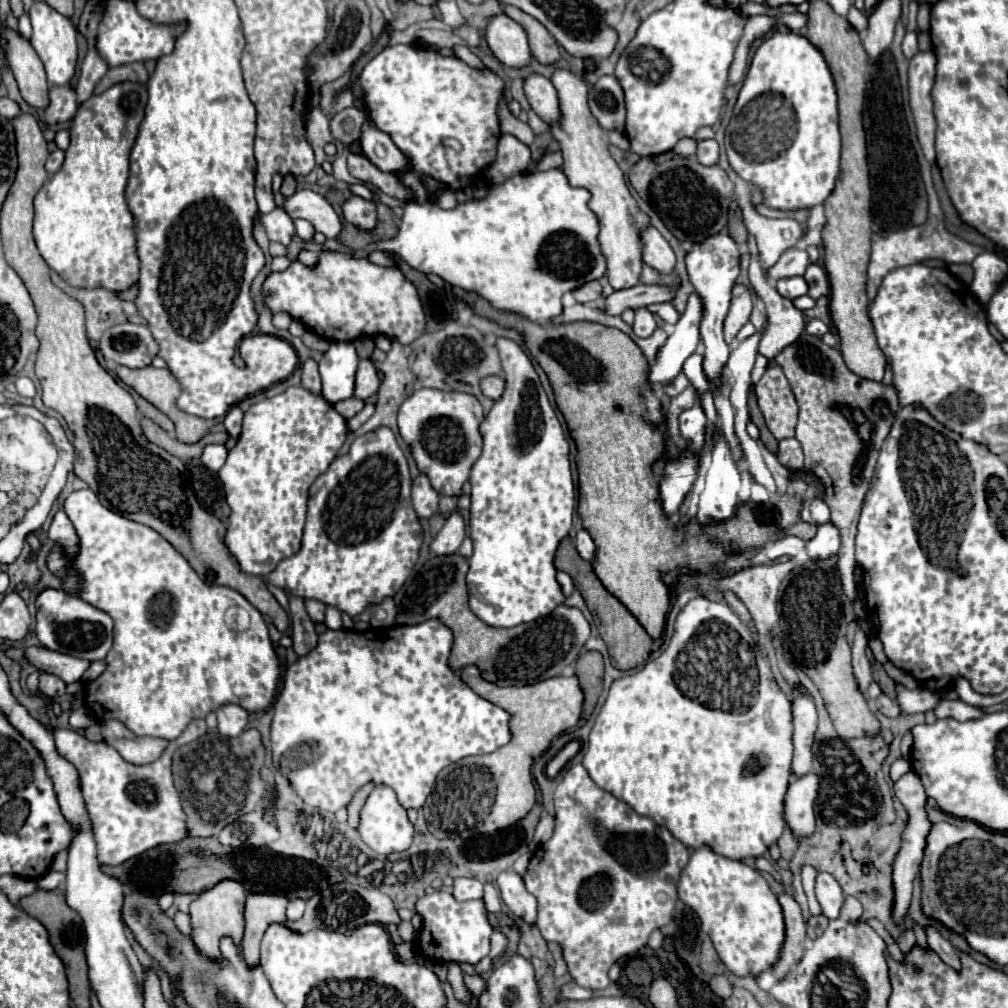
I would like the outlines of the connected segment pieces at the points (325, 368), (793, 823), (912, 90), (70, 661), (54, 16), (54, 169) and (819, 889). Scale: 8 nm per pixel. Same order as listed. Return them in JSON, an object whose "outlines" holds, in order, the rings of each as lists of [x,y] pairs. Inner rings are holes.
{"outlines":[[[[351,342],[331,344],[319,362],[319,374],[323,380],[323,398],[329,404],[337,404],[353,396],[353,382],[359,356]]],[[[807,774],[791,782],[785,794],[785,822],[797,840],[809,838],[815,830],[813,802],[817,788],[819,778],[815,774]]],[[[917,52],[909,64],[909,104],[917,122],[917,138],[929,162],[935,162],[935,114],[931,88],[935,82],[935,54]]],[[[29,646],[25,650],[25,658],[29,664],[33,664],[37,670],[41,672],[49,672],[55,674],[57,678],[61,678],[65,684],[77,682],[81,680],[83,672],[89,666],[89,660],[83,658],[75,658],[69,654],[61,654],[43,646]]],[[[35,2],[29,10],[31,16],[31,26],[33,26],[33,36],[31,36],[31,46],[39,54],[41,62],[45,64],[47,72],[47,82],[51,86],[65,86],[69,80],[75,76],[75,66],[77,66],[77,30],[73,22],[59,12],[55,12],[49,4],[45,2]]],[[[55,150],[55,152],[51,152],[51,156],[49,156],[47,164],[45,164],[47,172],[49,172],[51,176],[57,174],[57,172],[61,170],[61,166],[63,166],[63,160],[65,160],[65,152],[63,152],[63,150]]],[[[823,872],[823,874],[817,876],[815,894],[817,894],[817,900],[823,908],[823,914],[827,918],[839,918],[841,908],[845,904],[845,894],[843,894],[839,882],[831,874]]]]}

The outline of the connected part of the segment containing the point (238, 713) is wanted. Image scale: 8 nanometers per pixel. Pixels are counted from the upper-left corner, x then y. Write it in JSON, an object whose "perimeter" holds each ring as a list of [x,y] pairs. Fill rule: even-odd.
{"perimeter":[[[225,704],[217,710],[217,730],[223,734],[223,736],[239,736],[245,726],[247,726],[247,710],[243,710],[241,706],[237,704]]]}

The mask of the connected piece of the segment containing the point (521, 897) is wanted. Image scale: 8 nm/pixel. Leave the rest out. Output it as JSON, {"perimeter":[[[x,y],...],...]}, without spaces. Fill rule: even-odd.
{"perimeter":[[[513,870],[501,872],[497,878],[499,890],[501,890],[501,898],[507,904],[507,908],[521,918],[525,924],[533,926],[537,920],[537,900],[533,894],[529,894],[523,886],[523,878],[519,874],[515,874]]]}

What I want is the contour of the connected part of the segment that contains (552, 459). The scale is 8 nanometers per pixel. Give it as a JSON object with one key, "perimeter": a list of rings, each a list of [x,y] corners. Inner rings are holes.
{"perimeter":[[[497,338],[501,364],[505,370],[505,394],[495,402],[479,432],[483,436],[483,452],[471,468],[471,518],[469,536],[473,540],[473,556],[469,558],[467,590],[471,610],[489,626],[517,626],[547,616],[557,604],[565,602],[561,586],[555,580],[553,556],[557,544],[571,530],[575,486],[569,462],[569,442],[547,400],[539,376],[523,352],[511,338]]]}

